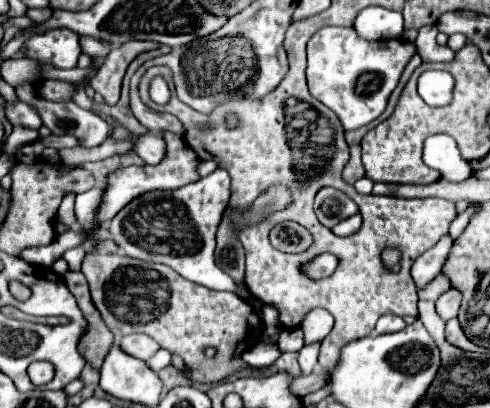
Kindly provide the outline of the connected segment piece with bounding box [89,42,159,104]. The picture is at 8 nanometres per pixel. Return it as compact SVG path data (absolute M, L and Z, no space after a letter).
M129 42L129 44L115 46L109 52L109 56L101 62L97 74L91 78L89 84L93 86L95 92L99 92L105 98L107 104L115 104L121 96L121 82L131 60L141 52L153 50L157 46L159 44L149 44L149 42Z

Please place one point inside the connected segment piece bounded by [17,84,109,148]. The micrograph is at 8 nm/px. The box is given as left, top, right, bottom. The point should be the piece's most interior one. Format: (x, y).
(60, 117)

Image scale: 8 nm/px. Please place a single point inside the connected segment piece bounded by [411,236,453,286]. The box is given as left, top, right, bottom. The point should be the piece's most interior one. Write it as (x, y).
(427, 266)

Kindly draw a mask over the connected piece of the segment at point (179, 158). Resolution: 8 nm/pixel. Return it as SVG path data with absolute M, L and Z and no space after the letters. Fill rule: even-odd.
M163 132L163 138L167 142L167 158L157 164L157 166L129 166L113 172L107 180L107 190L99 208L99 220L101 222L109 222L119 210L123 210L133 198L145 194L145 192L153 192L153 190L177 190L181 186L193 184L199 180L197 174L197 164L199 158L195 156L195 152L187 146L185 140L181 140L183 136L171 134L171 132Z

